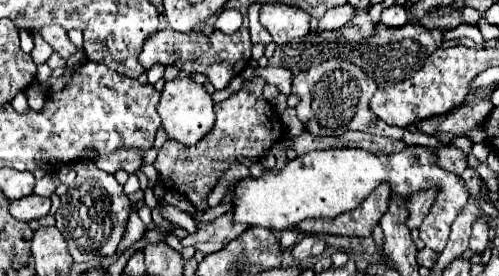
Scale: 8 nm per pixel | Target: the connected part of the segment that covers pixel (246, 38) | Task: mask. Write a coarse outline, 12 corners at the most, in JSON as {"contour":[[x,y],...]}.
{"contour":[[247,28],[158,30],[138,60],[202,72],[220,90],[250,62]]}

